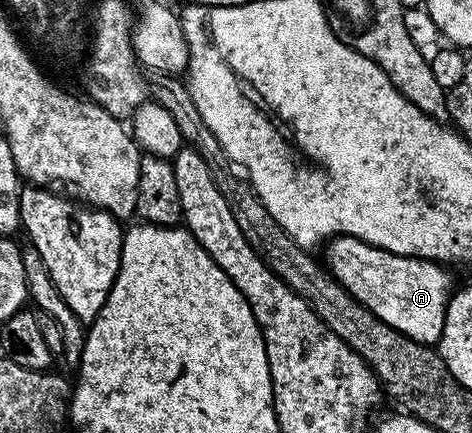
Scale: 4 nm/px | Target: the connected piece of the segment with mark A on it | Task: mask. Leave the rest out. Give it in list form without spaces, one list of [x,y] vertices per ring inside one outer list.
[[[356,237],[330,238],[326,242],[326,249],[326,268],[335,280],[342,283],[345,291],[349,291],[349,295],[353,295],[365,308],[373,311],[373,315],[377,315],[377,319],[389,323],[389,327],[401,331],[405,336],[411,337],[423,345],[438,346],[439,336],[442,335],[442,325],[445,323],[448,298],[453,293],[451,277],[447,274],[450,272],[440,262],[422,261],[419,257],[402,257],[365,243]]]

